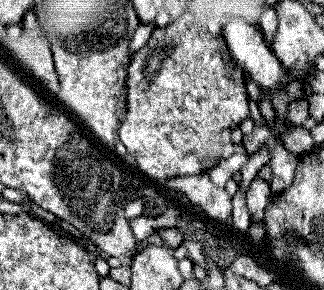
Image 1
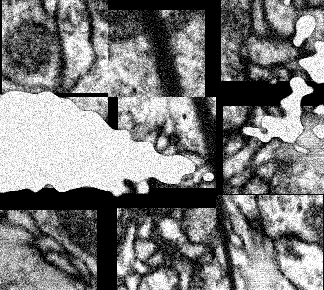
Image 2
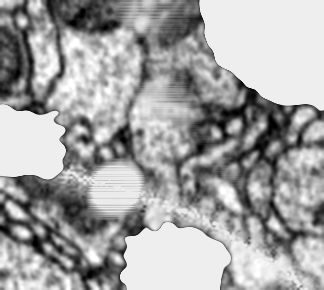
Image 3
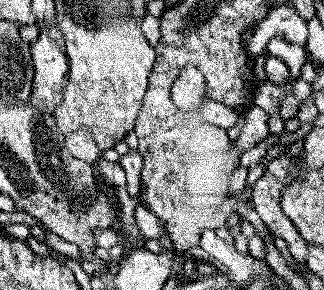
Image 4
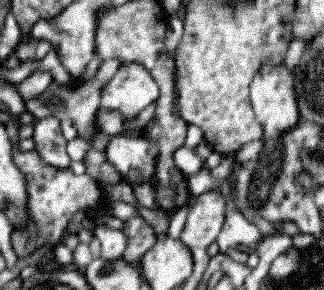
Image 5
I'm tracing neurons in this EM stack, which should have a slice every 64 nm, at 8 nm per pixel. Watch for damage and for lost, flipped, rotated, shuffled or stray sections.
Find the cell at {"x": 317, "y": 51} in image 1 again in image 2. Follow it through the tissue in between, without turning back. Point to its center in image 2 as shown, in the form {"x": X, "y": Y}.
{"x": 281, "y": 14}

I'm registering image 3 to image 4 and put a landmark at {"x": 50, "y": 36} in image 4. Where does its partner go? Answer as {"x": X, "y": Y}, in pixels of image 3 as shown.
{"x": 43, "y": 32}

